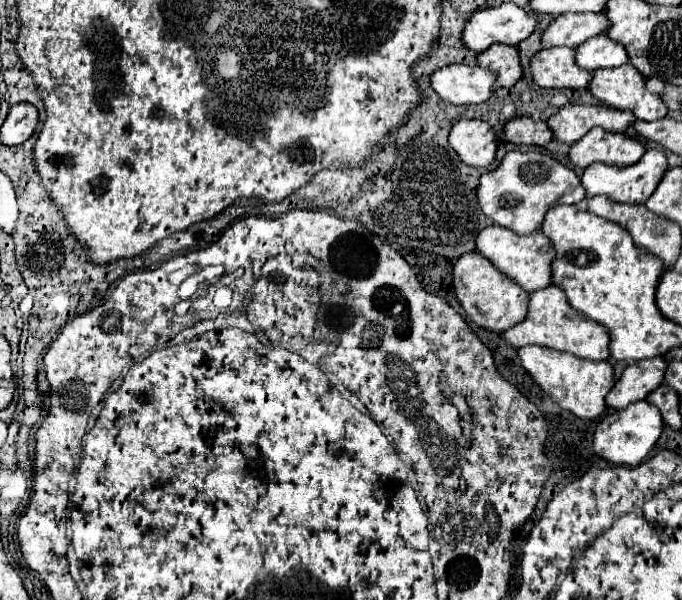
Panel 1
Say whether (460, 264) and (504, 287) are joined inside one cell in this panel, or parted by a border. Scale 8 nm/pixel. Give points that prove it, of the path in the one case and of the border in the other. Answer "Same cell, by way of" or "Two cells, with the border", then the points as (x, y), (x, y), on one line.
Same cell, by way of (485, 283)

